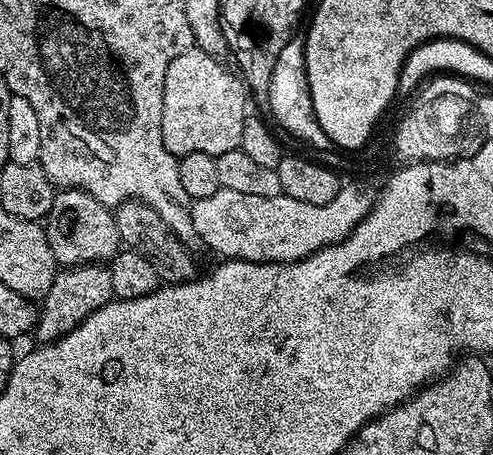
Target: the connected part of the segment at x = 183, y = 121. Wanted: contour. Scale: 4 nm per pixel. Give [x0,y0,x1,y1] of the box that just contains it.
[162,47,250,159]

